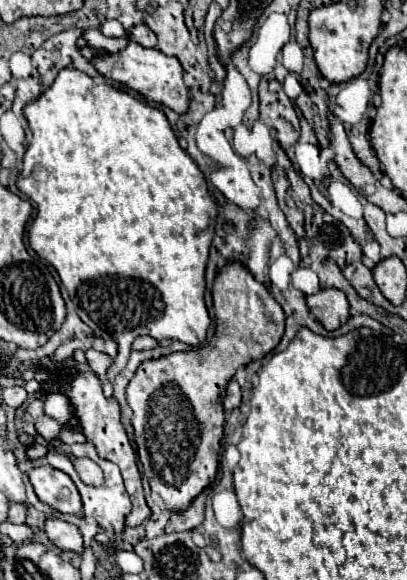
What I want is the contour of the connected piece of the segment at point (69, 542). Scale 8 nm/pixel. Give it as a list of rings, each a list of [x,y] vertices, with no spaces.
[[[53,518],[53,520],[45,522],[45,532],[47,532],[49,540],[59,550],[69,550],[69,552],[83,554],[83,536],[81,536],[77,526]]]

